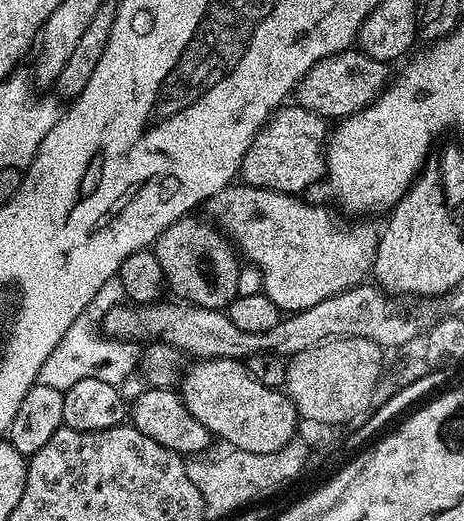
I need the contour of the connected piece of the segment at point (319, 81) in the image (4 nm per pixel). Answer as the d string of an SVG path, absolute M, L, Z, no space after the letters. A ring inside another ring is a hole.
M350 48L317 62L303 75L295 91L296 105L315 112L326 120L348 118L367 108L385 91L391 81L390 67L384 62Z

